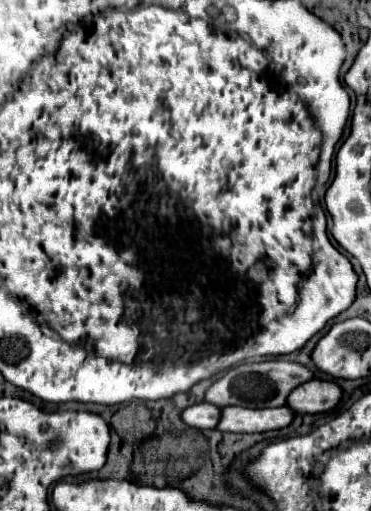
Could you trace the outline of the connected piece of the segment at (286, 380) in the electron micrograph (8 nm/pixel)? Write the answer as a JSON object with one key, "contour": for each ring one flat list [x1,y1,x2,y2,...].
{"contour":[[268,360,268,362,246,362,232,370,228,370,220,380,216,380,204,400,210,404,216,404,220,408,224,406,246,406,246,408,274,408,274,406,286,406,288,396,294,388,300,384,312,380,314,374,294,362,282,362,282,360]]}

